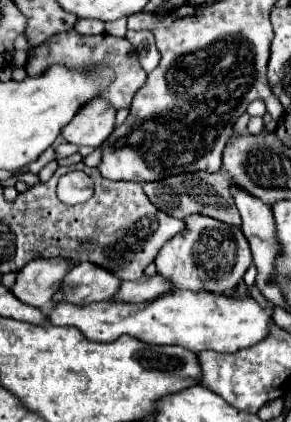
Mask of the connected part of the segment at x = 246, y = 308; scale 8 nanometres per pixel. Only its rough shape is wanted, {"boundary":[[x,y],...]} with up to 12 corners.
{"boundary":[[171,291],[147,303],[57,303],[91,341],[237,353],[267,337],[253,297]]}

